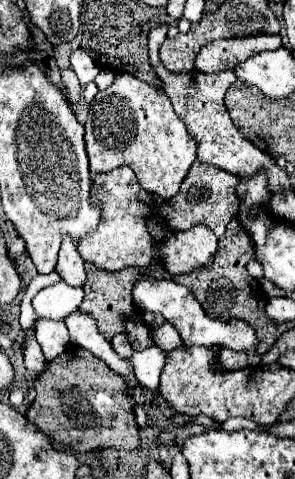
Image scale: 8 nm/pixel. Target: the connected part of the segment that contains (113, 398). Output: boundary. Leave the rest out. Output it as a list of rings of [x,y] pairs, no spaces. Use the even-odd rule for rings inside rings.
[[[67,346],[63,354],[51,360],[45,368],[45,374],[35,382],[35,402],[27,410],[27,420],[35,424],[53,444],[69,448],[73,452],[89,452],[93,448],[119,448],[135,450],[139,448],[139,428],[133,414],[133,400],[125,394],[123,378],[113,372],[103,360],[79,346]]]

